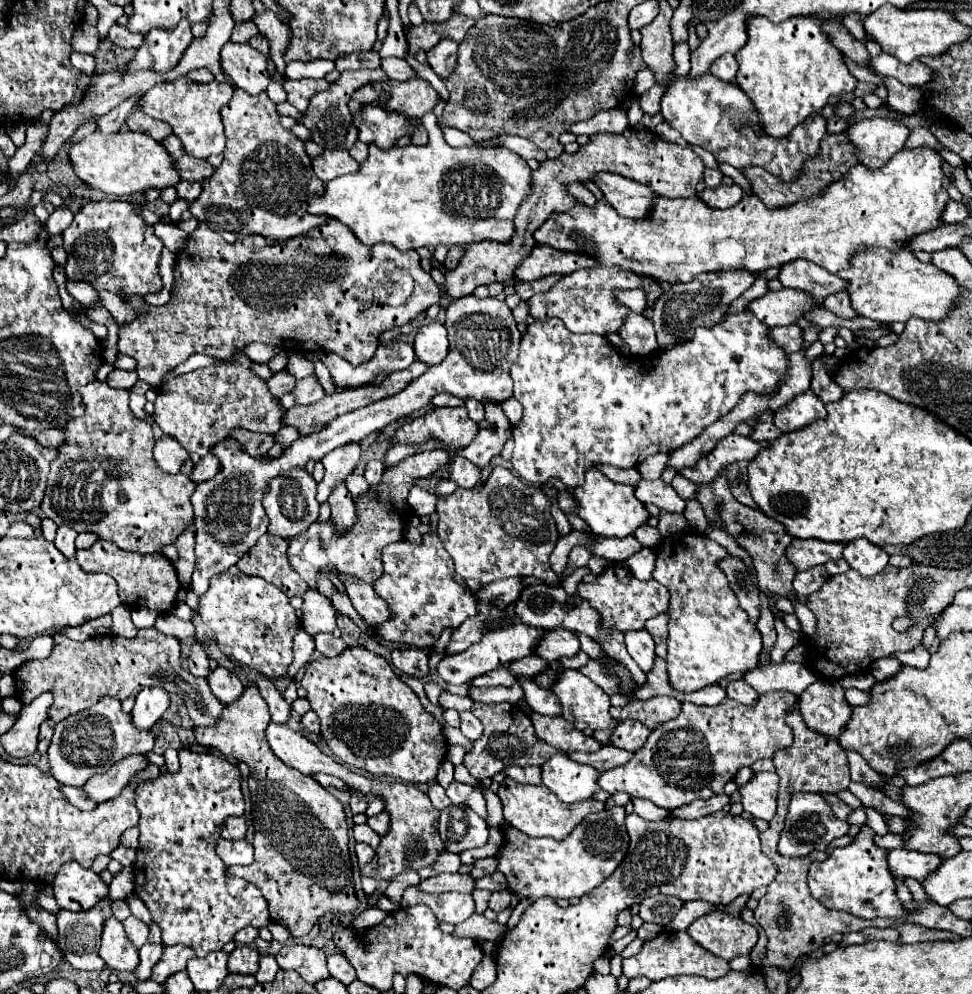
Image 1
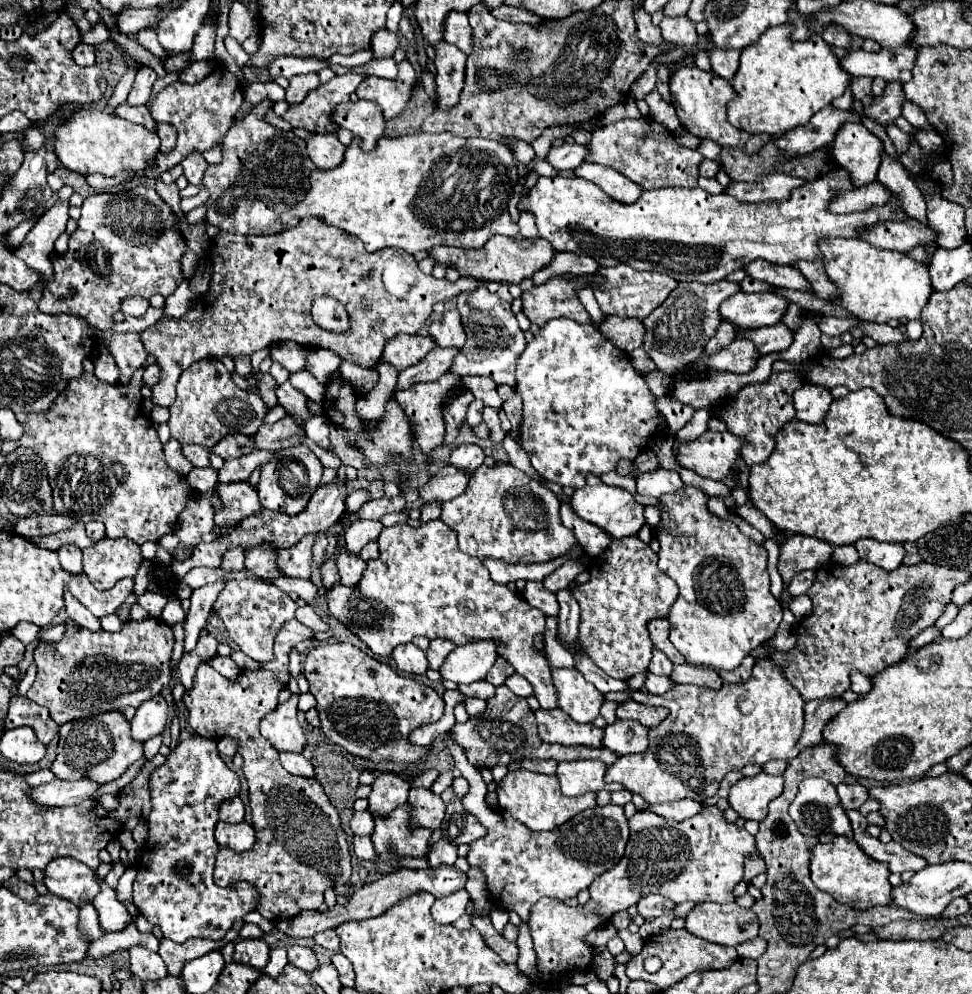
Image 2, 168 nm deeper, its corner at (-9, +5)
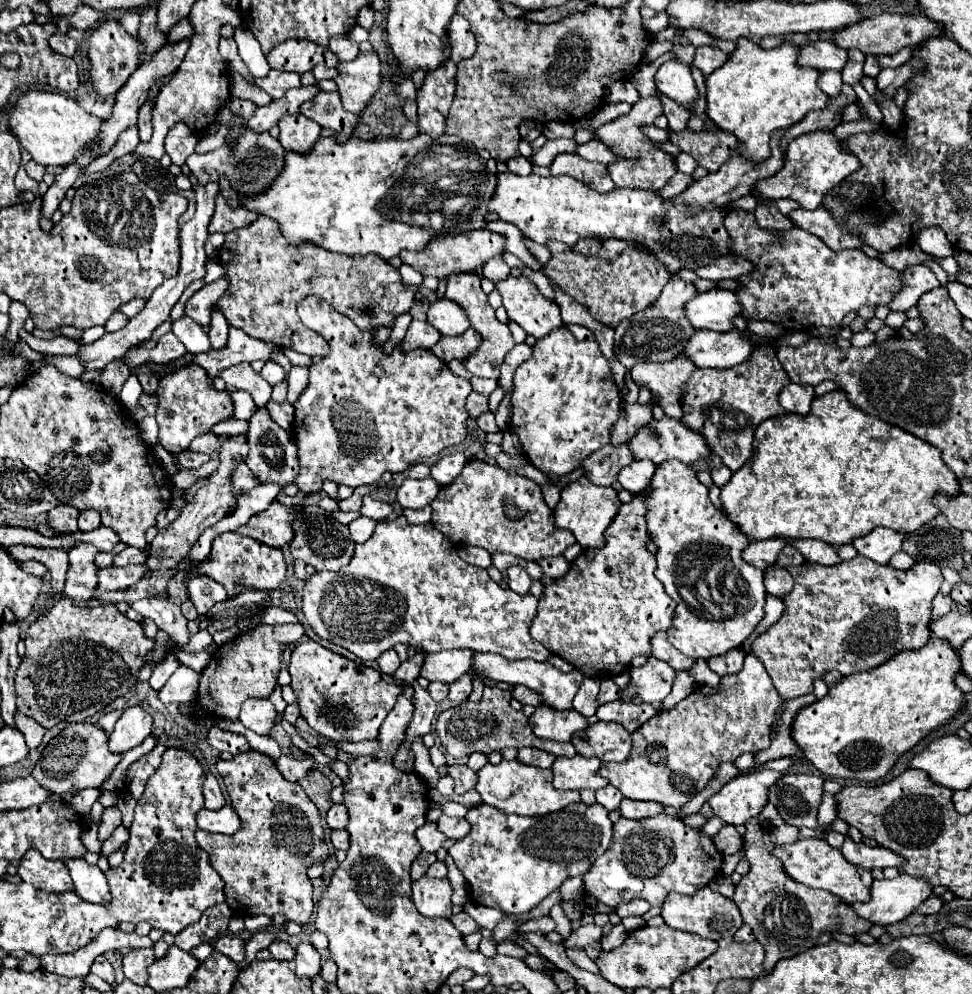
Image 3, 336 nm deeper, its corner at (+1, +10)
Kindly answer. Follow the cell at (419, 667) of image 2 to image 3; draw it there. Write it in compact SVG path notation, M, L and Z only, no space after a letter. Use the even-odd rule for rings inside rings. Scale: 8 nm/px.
M394 649L384 651L384 653L376 659L376 663L378 663L380 671L382 671L382 673L388 673L388 675L392 675L392 673L400 667L400 659L398 659L398 655L396 655Z

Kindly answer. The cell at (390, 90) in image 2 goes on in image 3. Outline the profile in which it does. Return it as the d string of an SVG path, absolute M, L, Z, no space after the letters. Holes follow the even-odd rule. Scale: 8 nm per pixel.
M374 51L360 53L354 61L338 63L338 75L334 77L338 85L338 95L346 111L360 115L376 89L380 87L380 61Z

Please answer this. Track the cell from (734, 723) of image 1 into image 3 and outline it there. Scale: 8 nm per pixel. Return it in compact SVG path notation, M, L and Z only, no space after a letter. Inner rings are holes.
M748 653L744 667L736 675L728 675L716 689L700 687L688 695L682 703L666 713L658 713L646 721L640 731L632 733L632 751L622 763L602 763L600 775L606 777L626 799L632 801L656 801L664 807L682 807L694 793L700 793L716 773L722 761L734 761L742 753L758 753L770 745L770 729L776 723L776 711L782 705L782 697L776 693L772 679L754 653Z

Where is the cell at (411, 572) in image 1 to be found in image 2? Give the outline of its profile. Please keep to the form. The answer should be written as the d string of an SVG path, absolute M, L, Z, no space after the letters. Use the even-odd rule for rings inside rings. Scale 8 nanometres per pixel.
M440 518L420 528L396 524L378 536L380 556L368 568L356 588L334 586L328 590L328 610L344 622L374 654L390 656L398 644L414 636L448 638L462 646L474 640L498 640L498 654L532 686L542 710L558 706L558 692L550 682L550 666L542 652L532 648L534 636L546 630L546 616L532 608L520 592L496 584L484 564L458 550L456 534ZM400 562L406 562L400 566ZM402 626L402 628L400 628Z

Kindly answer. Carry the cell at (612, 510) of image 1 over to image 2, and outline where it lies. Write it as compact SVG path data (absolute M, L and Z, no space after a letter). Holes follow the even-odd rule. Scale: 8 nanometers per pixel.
M588 474L586 486L572 494L570 504L572 504L574 512L580 518L584 518L590 524L596 524L596 526L604 528L614 538L634 536L646 524L646 520L644 520L644 506L640 502L636 502L636 498L628 490L624 490L620 486L608 486L594 474Z

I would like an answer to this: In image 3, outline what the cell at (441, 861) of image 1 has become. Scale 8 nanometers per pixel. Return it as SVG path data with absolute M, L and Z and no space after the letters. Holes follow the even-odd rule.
M426 821L420 829L416 829L416 839L420 841L422 849L430 853L436 853L444 843L444 835L438 831L436 823L430 823L430 821Z

